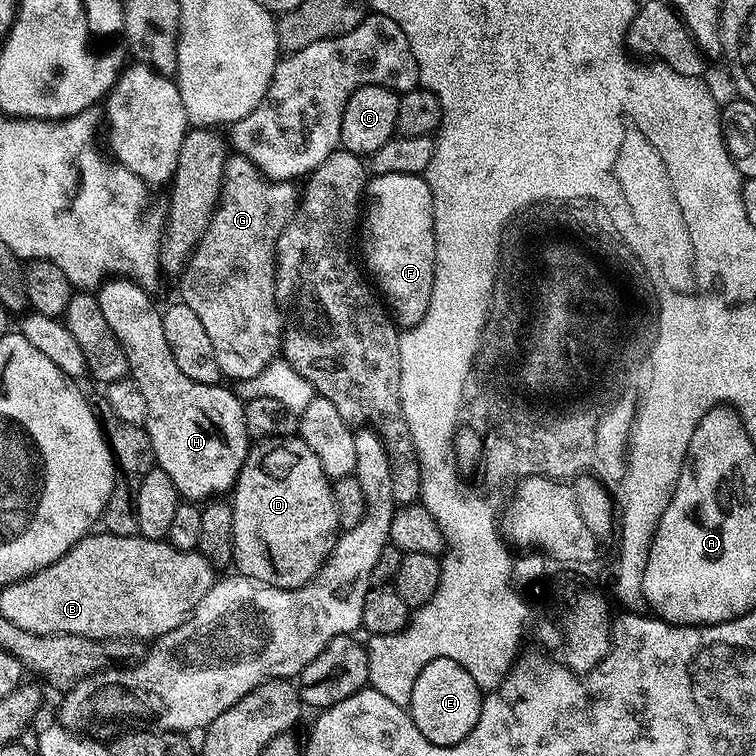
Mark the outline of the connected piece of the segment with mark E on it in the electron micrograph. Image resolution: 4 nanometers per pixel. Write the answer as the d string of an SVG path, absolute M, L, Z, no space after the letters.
M434 658L434 662L426 662L414 683L407 710L414 726L418 726L420 733L434 746L454 746L478 726L483 705L482 689L474 678L470 678L463 664L450 658Z

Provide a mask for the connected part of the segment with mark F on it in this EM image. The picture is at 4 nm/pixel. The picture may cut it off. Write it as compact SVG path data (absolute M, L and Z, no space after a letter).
M410 173L373 175L366 184L366 207L362 212L358 236L361 241L364 239L363 267L369 273L372 271L376 275L374 284L383 303L390 309L391 315L401 329L413 328L426 314L426 306L430 306L430 294L434 294L434 270L436 269L434 202L427 179L423 175Z

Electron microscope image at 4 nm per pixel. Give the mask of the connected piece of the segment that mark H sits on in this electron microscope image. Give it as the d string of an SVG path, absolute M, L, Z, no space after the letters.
M112 278L100 285L96 301L102 306L102 314L110 330L114 330L114 338L122 342L122 350L126 350L128 375L142 390L146 397L146 422L143 428L148 432L155 467L166 470L170 474L170 482L179 490L181 497L188 502L208 502L231 493L236 486L236 479L248 457L250 437L246 430L244 404L235 391L232 392L220 384L203 384L194 382L194 378L186 378L174 362L174 354L170 354L170 346L166 343L166 330L162 330L162 312L151 300L149 293L135 284L133 280Z

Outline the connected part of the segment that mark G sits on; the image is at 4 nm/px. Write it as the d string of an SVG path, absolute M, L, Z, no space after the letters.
M229 155L224 163L220 196L204 233L178 277L179 299L202 321L225 377L233 382L249 380L277 359L282 348L282 313L276 305L276 240L298 206L295 183L270 180L244 156Z

